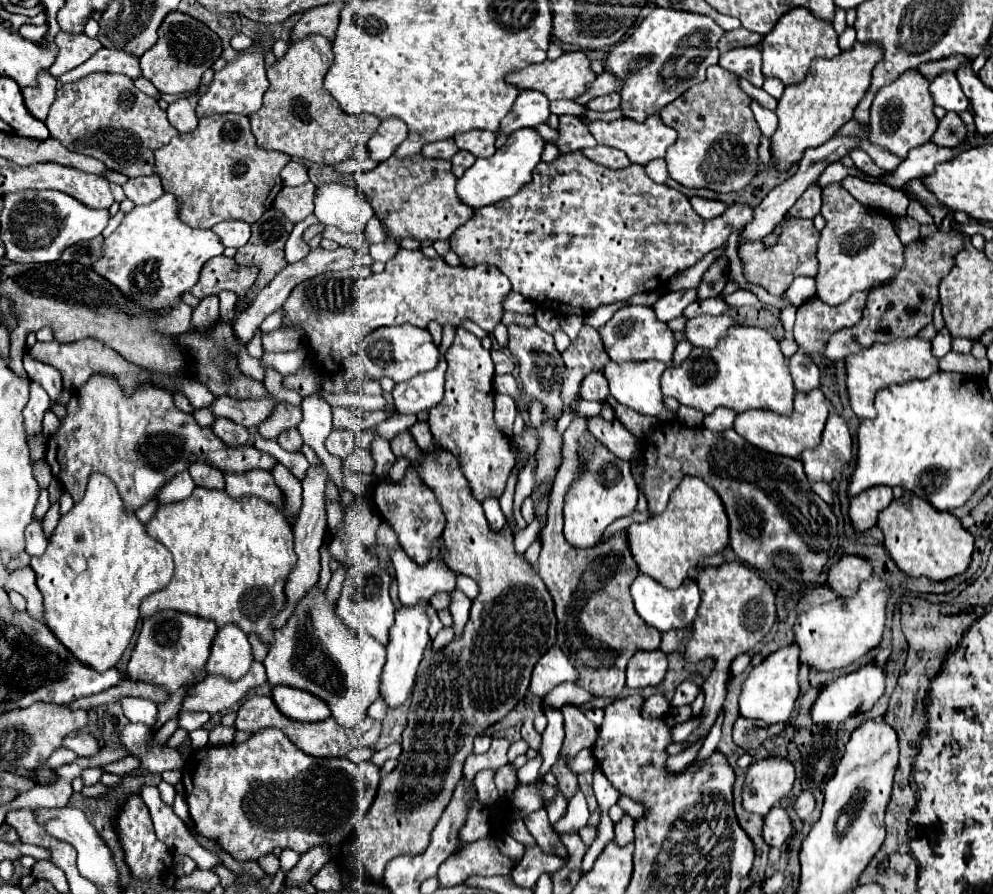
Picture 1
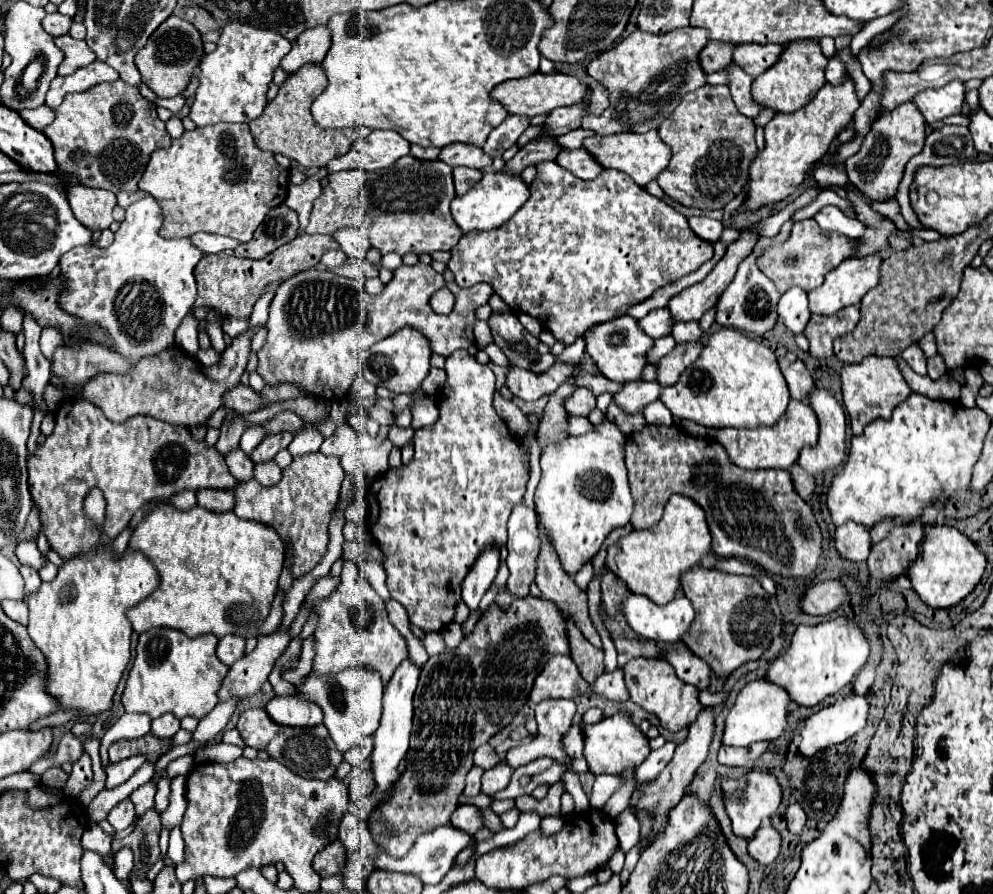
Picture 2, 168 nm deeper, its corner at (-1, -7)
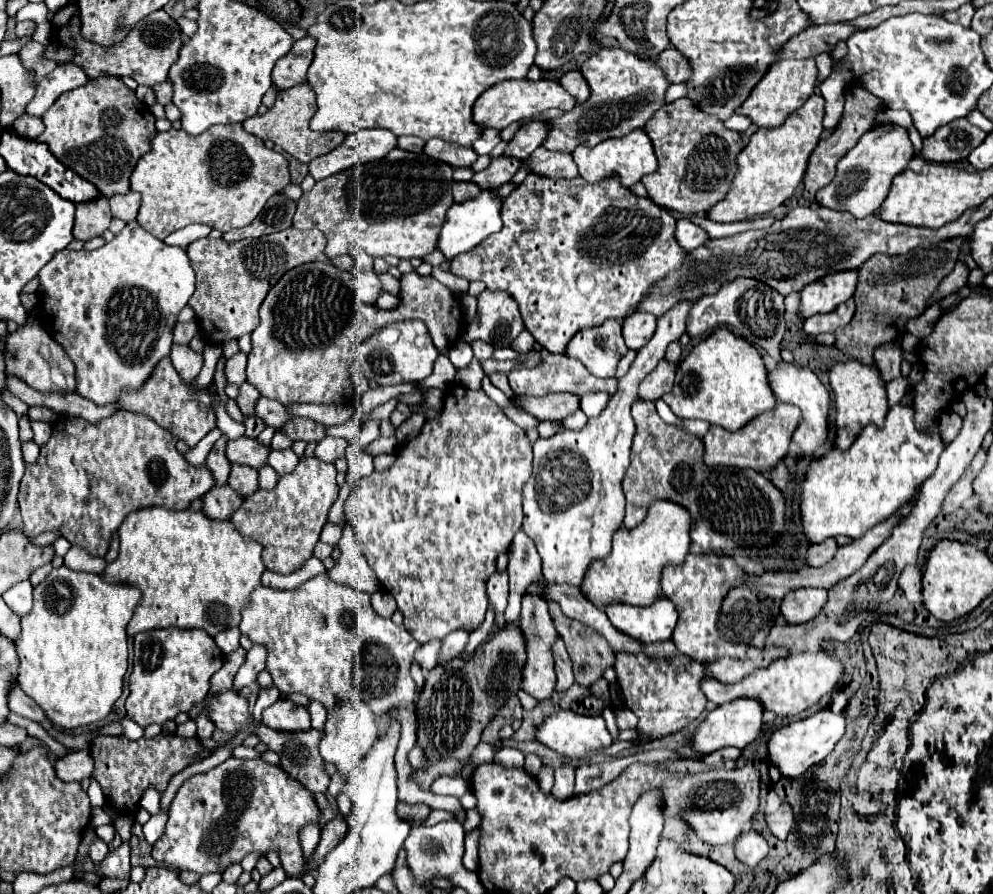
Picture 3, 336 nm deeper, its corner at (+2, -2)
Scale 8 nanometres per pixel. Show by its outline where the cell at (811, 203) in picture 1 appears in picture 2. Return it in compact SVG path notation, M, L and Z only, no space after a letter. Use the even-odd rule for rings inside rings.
M785 222L781 232L775 238L759 238L759 242L755 244L755 250L739 264L739 270L737 270L735 278L725 288L721 298L717 300L717 306L715 306L715 310L717 310L715 322L717 324L727 326L727 328L739 328L739 330L745 330L745 332L753 332L757 336L763 336L765 332L775 328L775 324L779 320L777 318L777 298L781 298L781 294L773 286L773 282L765 274L761 274L761 270L755 266L755 260L761 254L761 248L771 246L771 244L783 244L785 238L789 238L791 226L793 226L793 222Z

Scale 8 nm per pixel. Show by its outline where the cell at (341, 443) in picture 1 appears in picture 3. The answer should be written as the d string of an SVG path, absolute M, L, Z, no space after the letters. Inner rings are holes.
M302 457L292 473L280 475L278 485L270 491L258 489L230 515L230 523L244 537L264 545L262 561L274 573L292 573L300 569L312 555L326 523L328 509L338 499L334 463L318 461L318 457Z

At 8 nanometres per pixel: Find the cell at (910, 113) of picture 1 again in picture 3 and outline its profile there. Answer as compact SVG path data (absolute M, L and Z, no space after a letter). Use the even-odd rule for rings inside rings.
M892 123L876 125L874 129L864 133L858 143L838 161L834 181L816 193L816 201L824 207L846 209L858 219L868 217L880 209L890 191L892 179L908 167L912 157L914 147L904 127Z

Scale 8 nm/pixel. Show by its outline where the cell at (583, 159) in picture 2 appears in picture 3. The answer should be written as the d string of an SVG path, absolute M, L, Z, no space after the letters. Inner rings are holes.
M538 147L530 157L530 169L546 177L578 177L578 167L568 151L550 151Z

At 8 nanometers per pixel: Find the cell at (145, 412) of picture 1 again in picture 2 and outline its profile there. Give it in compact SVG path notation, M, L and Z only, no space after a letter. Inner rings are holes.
M65 400L59 406L55 412L55 432L27 458L27 468L29 492L33 504L39 508L43 534L61 558L75 558L77 554L85 554L85 550L97 550L97 546L105 546L105 542L111 542L119 532L125 530L131 516L143 504L157 500L167 502L171 496L183 490L233 490L237 486L237 480L225 466L225 458L205 442L195 442L191 432L183 426L167 426L167 422L149 416L133 416L121 424L115 424L109 422L97 406L85 400ZM91 488L99 488L107 502L105 526L101 526L101 534L93 530L93 522L89 522L89 518L83 514L83 500Z

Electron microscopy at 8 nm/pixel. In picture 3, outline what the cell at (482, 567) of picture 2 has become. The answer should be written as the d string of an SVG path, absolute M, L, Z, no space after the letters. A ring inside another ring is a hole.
M452 631L444 639L444 645L442 645L442 651L440 651L440 659L450 659L450 657L460 655L464 651L466 643L468 643L468 637L470 637L468 631Z

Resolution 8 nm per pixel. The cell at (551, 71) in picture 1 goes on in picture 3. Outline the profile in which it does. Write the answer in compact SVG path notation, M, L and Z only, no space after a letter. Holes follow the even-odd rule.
M514 79L514 81L502 81L502 83L490 87L486 93L482 93L482 97L478 97L478 101L474 105L474 121L482 121L482 125L486 125L486 127L504 129L514 121L532 119L534 115L538 115L546 109L558 107L558 109L570 111L570 109L574 109L574 105L576 105L576 99L570 97L570 93L566 89L562 89L562 85L558 81Z

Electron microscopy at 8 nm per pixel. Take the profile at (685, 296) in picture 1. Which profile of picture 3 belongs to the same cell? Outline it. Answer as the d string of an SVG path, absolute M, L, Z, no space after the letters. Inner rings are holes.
M636 311L634 315L626 317L622 335L624 335L628 349L638 351L642 345L646 345L650 341L650 337L654 335L654 325L656 325L656 317L652 313Z

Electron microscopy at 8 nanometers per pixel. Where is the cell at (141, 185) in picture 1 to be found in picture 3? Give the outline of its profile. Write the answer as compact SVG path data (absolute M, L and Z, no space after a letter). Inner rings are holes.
M130 191L126 195L114 195L114 197L110 197L112 215L118 217L118 219L124 219L124 221L136 219L138 205L140 205L140 195L136 191Z

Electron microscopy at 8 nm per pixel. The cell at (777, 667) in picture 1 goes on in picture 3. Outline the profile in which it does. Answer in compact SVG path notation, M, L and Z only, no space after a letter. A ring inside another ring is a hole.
M738 697L736 701L730 701L728 705L720 705L712 709L706 717L706 721L696 729L690 743L700 753L714 753L722 747L740 747L744 749L750 745L762 731L764 725L764 705L756 697Z

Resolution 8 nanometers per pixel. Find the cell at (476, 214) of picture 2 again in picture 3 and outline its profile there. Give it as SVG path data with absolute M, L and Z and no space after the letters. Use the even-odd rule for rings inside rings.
M482 189L474 199L464 201L464 203L454 203L446 213L446 221L442 225L442 233L440 233L440 241L438 241L438 249L442 249L442 253L448 259L452 259L464 251L470 251L480 241L484 241L488 235L502 229L502 217L500 217L502 201L504 201L504 197L496 195L496 189Z

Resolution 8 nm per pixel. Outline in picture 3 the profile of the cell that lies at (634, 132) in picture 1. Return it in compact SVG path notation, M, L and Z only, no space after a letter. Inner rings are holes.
M638 129L634 133L628 133L626 137L618 137L618 139L606 139L594 147L588 147L588 145L578 145L574 151L572 151L572 157L578 165L578 171L580 175L594 183L594 181L600 181L602 177L610 177L610 175L618 175L622 185L626 187L632 187L634 183L638 183L644 175L648 173L654 173L658 169L658 161L656 161L656 155L654 155L654 147L652 147L652 141L650 137L646 135L644 129Z

